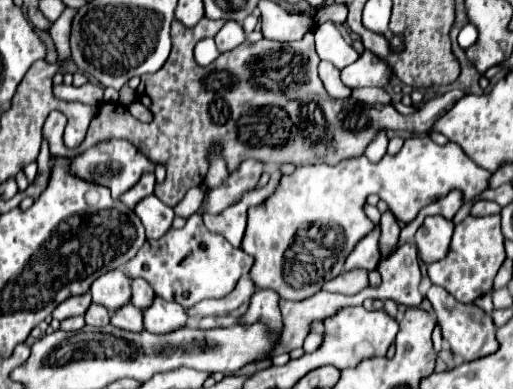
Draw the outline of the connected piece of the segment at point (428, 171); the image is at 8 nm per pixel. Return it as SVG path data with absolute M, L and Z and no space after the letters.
M428 135L406 139L398 155L394 157L384 155L384 159L378 163L370 163L362 155L358 159L348 159L346 163L338 163L334 167L326 167L326 165L298 167L291 175L282 177L278 191L266 203L248 211L248 227L242 241L242 249L254 257L250 279L258 289L278 291L282 299L300 301L304 297L310 297L318 293L322 287L316 283L308 283L306 287L294 289L284 279L284 253L294 243L298 229L310 229L316 223L328 225L328 227L320 227L320 225L312 227L308 231L310 237L318 233L324 233L326 237L336 237L336 231L330 227L340 229L344 239L344 249L340 251L340 257L332 261L332 267L324 277L324 281L328 281L342 271L346 255L366 233L374 228L372 221L362 211L366 197L370 193L376 193L382 201L386 201L388 207L394 211L396 219L408 225L418 217L418 213L426 205L446 197L450 191L460 191L464 203L474 201L476 197L480 197L480 193L484 193L490 187L490 177L492 173L478 167L458 143L448 141L446 145L440 147Z

